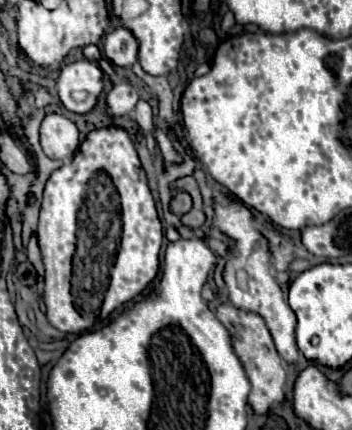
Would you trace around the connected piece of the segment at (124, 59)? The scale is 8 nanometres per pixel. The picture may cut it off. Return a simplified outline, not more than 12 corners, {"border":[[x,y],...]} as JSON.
{"border":[[117,27],[105,37],[105,57],[129,67],[139,43],[129,29]]}

